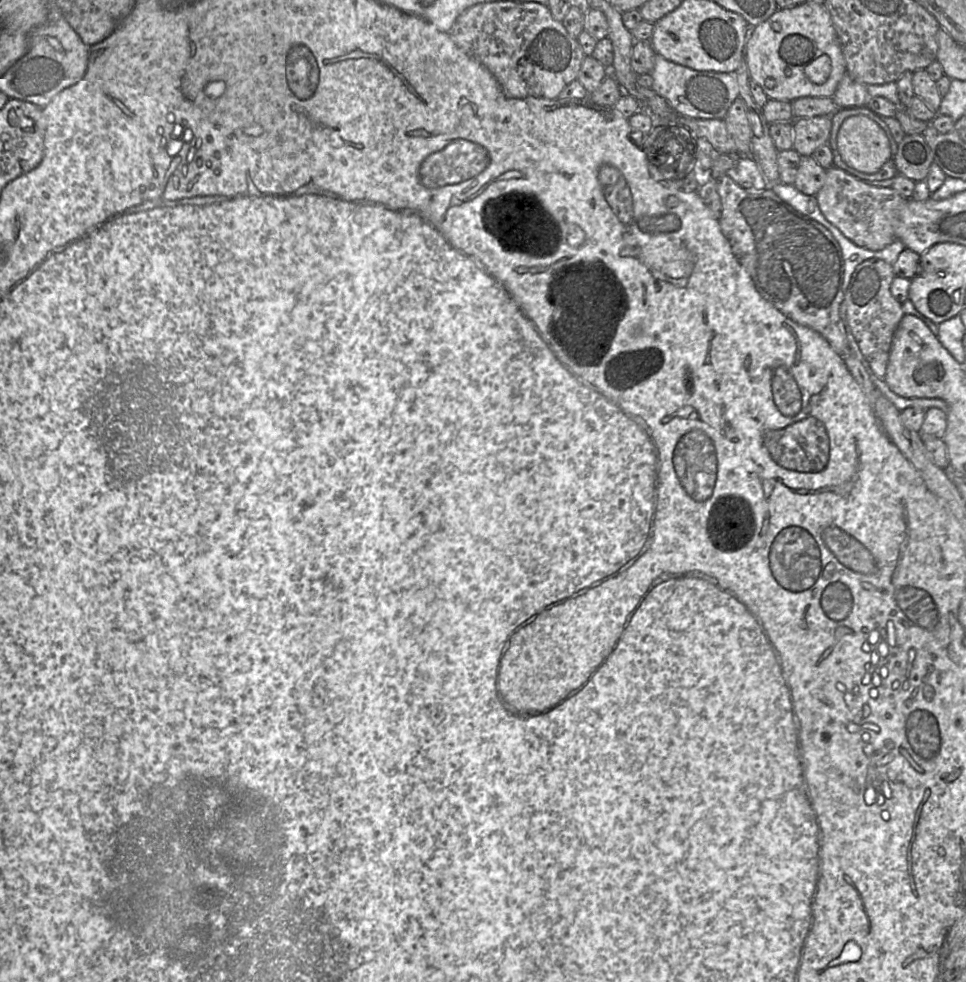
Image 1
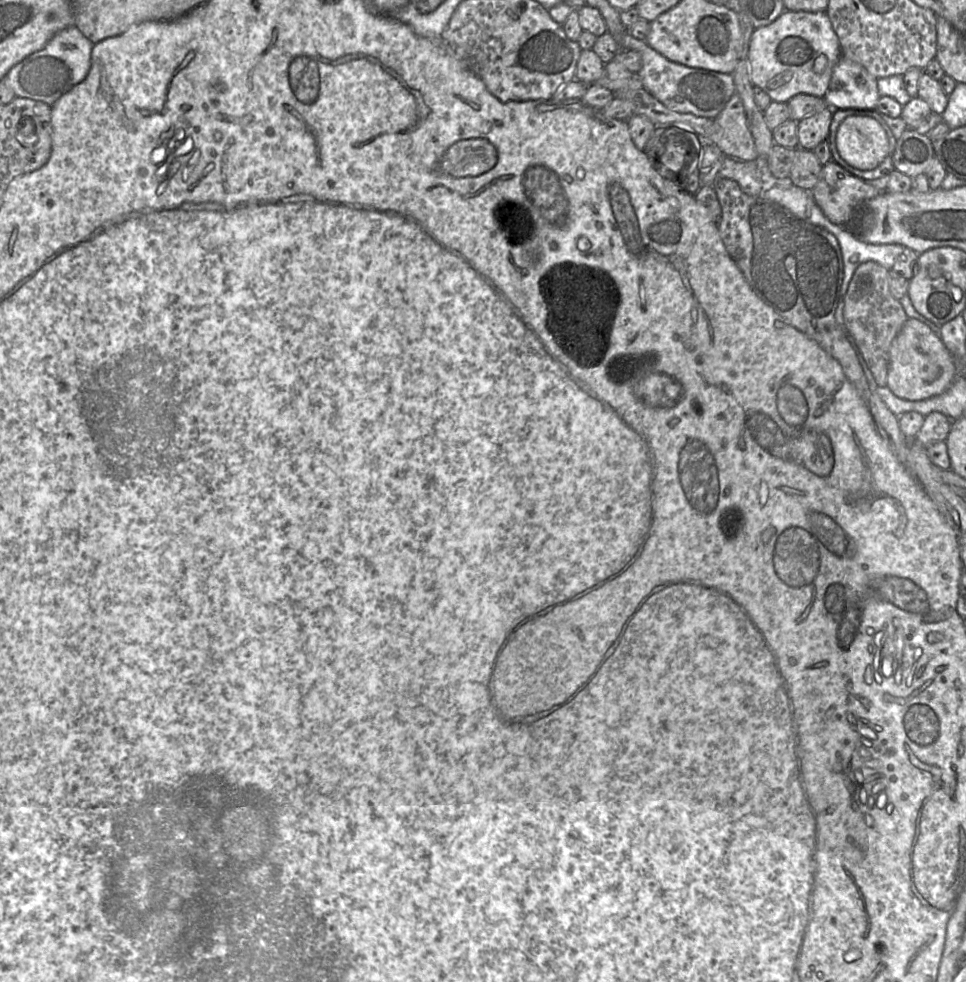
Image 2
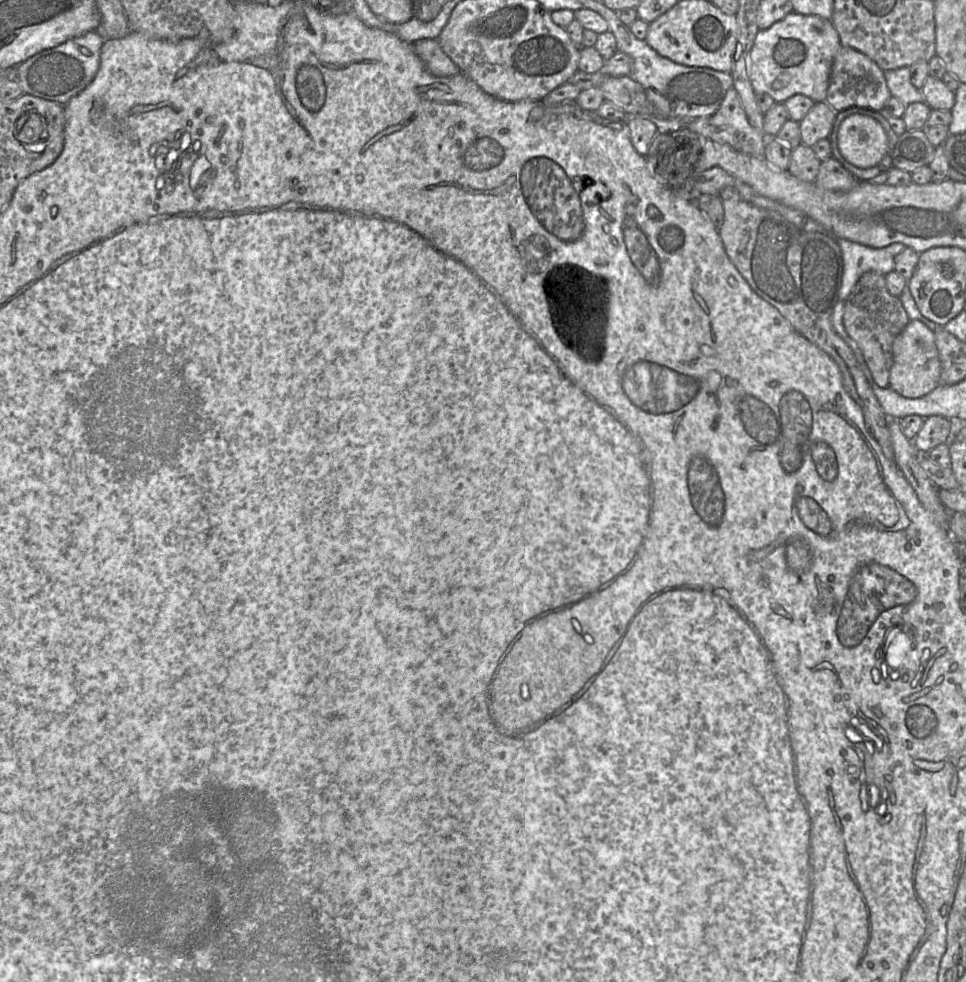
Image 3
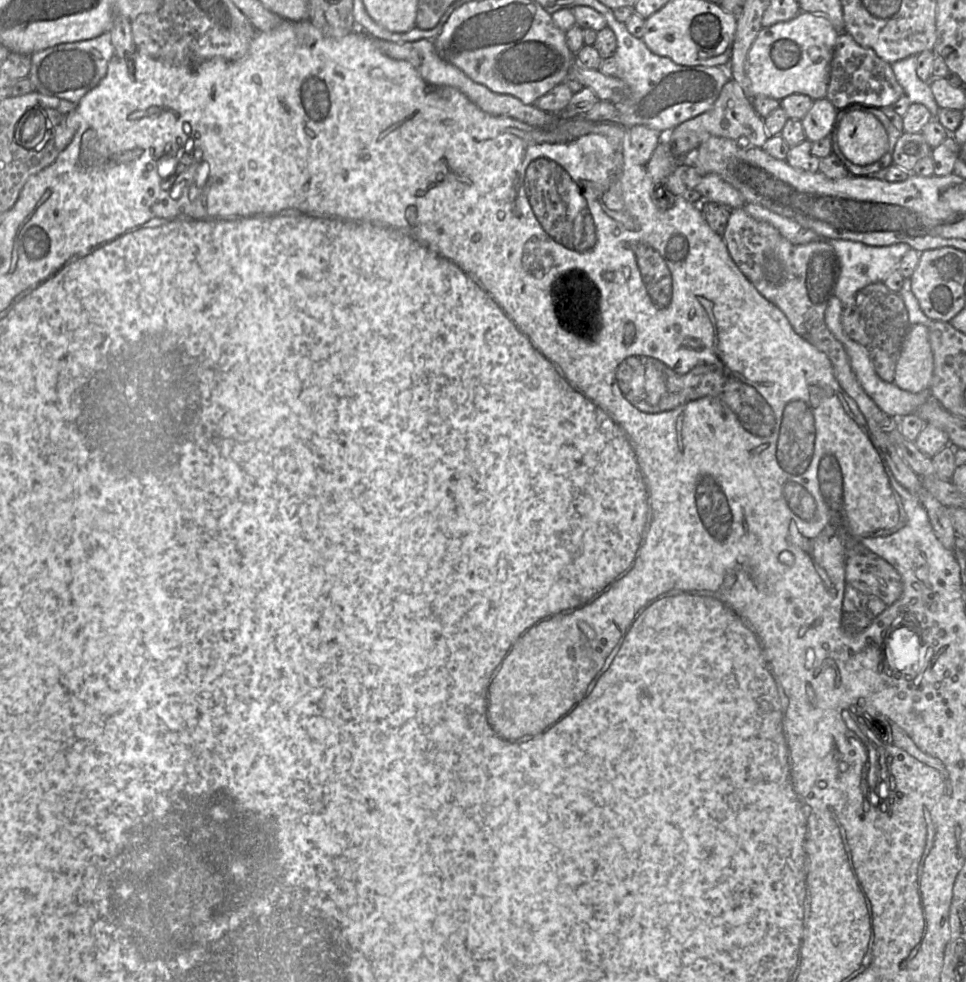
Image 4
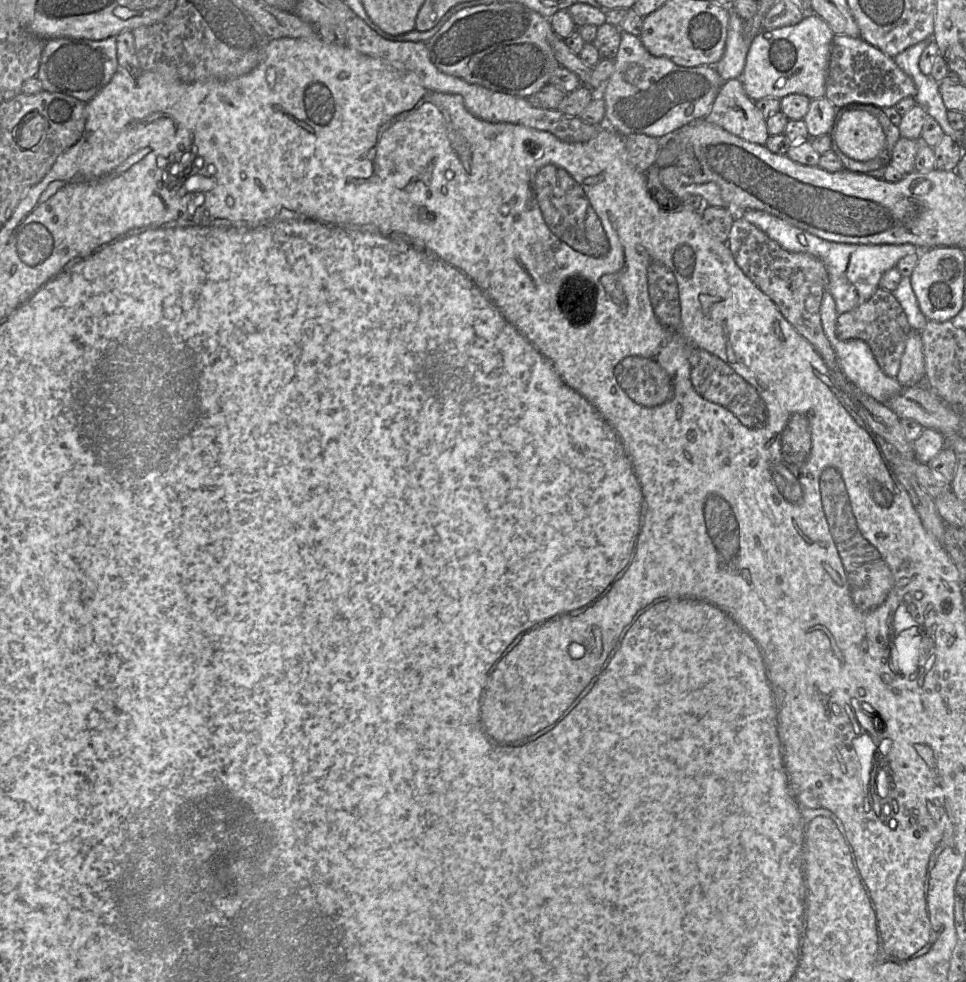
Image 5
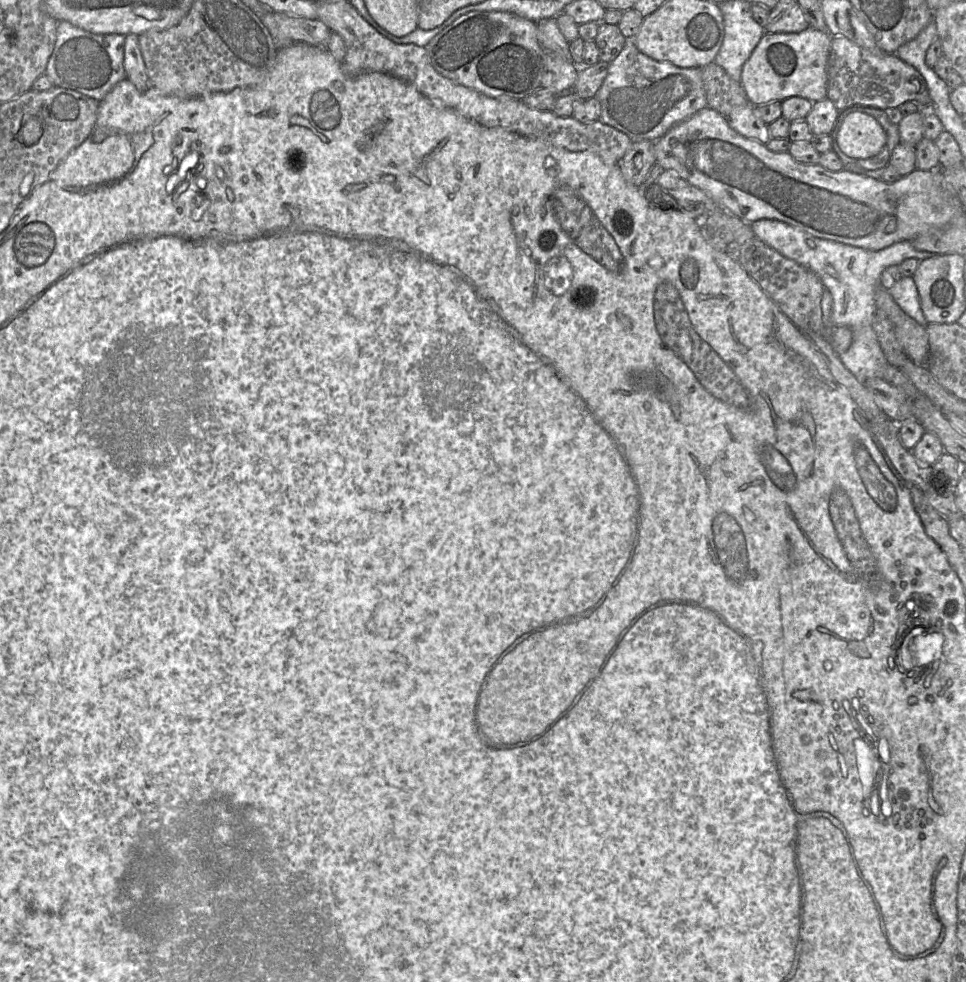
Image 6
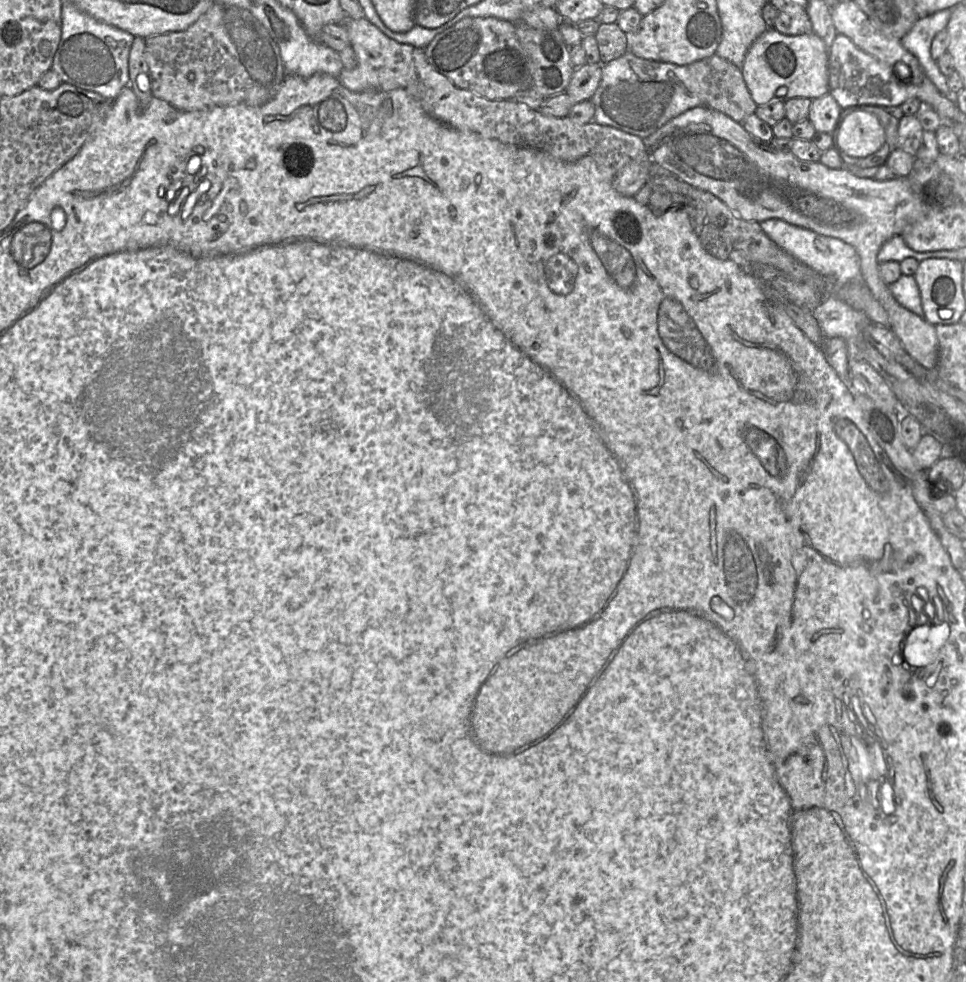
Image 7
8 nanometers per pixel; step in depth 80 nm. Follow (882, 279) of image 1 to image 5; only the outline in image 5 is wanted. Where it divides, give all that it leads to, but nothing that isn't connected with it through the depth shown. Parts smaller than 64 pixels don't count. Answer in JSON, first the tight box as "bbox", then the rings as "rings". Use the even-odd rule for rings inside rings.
{"bbox":[837,286,912,377],"rings":[[[881,286],[866,302],[838,315],[837,318],[838,338],[843,341],[851,339],[865,341],[882,371],[890,377],[896,377],[899,372],[906,340],[911,332],[912,329],[902,306],[892,292]]]}

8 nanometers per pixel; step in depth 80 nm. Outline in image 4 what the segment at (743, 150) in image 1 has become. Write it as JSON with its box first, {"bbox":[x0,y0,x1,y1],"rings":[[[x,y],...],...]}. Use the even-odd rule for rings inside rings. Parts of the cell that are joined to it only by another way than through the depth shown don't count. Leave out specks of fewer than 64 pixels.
{"bbox":[668,78,769,163],"rings":[[[732,78],[724,84],[710,110],[684,121],[668,133],[668,144],[678,163],[683,163],[683,158],[691,150],[696,150],[699,144],[710,136],[735,140],[741,147],[758,148],[762,148],[769,137],[763,118],[753,106],[752,98],[746,96],[740,85]]]}

